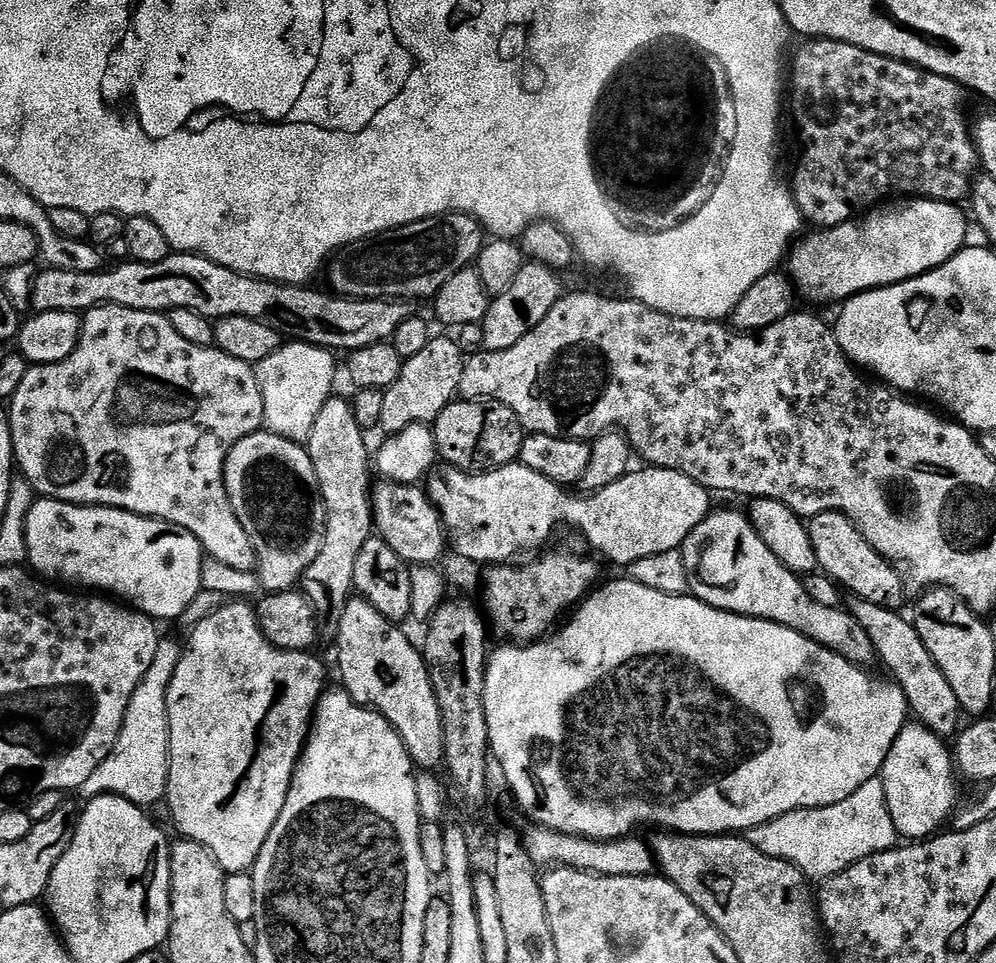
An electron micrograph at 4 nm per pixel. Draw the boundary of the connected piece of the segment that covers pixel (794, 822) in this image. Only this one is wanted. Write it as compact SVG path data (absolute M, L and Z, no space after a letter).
M877 778L858 786L850 798L834 806L803 808L774 818L752 829L750 839L762 854L790 862L813 881L823 882L870 854L897 847L898 833L886 802L884 781Z

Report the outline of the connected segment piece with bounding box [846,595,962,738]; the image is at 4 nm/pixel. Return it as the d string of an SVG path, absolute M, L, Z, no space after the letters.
M853 595L847 597L846 611L852 615L854 622L858 622L858 626L862 626L862 630L866 630L866 638L870 638L874 646L877 661L881 665L884 663L885 670L889 672L885 673L902 690L915 723L941 738L955 737L961 727L960 716L962 717L958 697L954 695L950 682L946 682L946 674L938 670L938 662L930 658L930 650L926 650L922 638L918 638L918 630L912 625L911 619L895 608L866 602Z

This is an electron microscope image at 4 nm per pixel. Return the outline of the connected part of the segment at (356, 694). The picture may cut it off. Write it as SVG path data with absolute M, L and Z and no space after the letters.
M349 599L334 633L336 664L344 679L343 691L350 694L354 703L371 708L390 722L417 769L436 770L432 768L439 769L444 762L442 714L438 710L438 698L434 698L424 653L408 641L404 630L382 618L365 600Z

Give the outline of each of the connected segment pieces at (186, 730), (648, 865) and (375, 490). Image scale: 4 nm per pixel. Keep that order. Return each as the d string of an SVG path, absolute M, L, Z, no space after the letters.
M226 602L218 610L214 610L208 616L204 616L201 620L195 621L191 625L192 633L188 636L188 641L183 641L182 651L178 658L178 664L174 670L174 676L170 678L170 686L166 694L166 710L168 711L168 729L170 730L170 742L168 743L168 790L166 793L166 803L170 813L171 823L176 823L176 828L180 831L179 835L185 840L193 840L198 842L206 850L210 850L210 854L218 862L218 866L223 872L248 872L252 865L255 864L258 854L262 850L262 846L266 846L266 838L270 838L270 830L274 830L274 822L278 822L278 814L282 814L282 806L286 806L286 794L292 785L292 776L296 773L296 764L300 761L300 756L304 753L304 746L308 743L308 734L312 727L312 718L316 715L316 703L319 702L321 696L326 691L324 685L324 664L318 657L312 656L311 651L306 652L287 652L281 648L275 648L274 645L260 629L260 620L256 616L255 607L248 602Z
M539 826L531 829L532 837L526 840L528 854L533 864L537 866L563 866L575 868L577 872L595 872L597 876L646 876L653 871L654 861L652 851L647 843L644 844L637 838L625 838L622 840L609 840L601 842L599 840L585 840L582 836L563 836L561 832L552 832L548 828Z
M381 479L380 484L373 483L370 488L370 503L372 506L372 522L374 525L374 532L379 539L386 542L386 546L390 546L390 550L394 550L394 554L398 554L398 558L402 558L404 563L409 566L436 566L439 565L439 560L444 556L444 548L446 552L446 533L444 531L444 524L441 522L440 511L432 505L431 500L425 489L420 486L413 486L410 484L393 484L390 480Z

